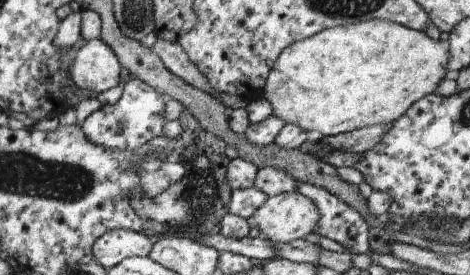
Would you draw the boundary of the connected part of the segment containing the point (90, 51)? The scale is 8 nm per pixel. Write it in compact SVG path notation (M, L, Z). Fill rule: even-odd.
M100 38L88 41L87 44L79 49L73 63L73 67L68 71L71 79L75 81L77 87L81 87L85 91L91 91L94 96L108 89L113 89L113 87L117 87L123 81L121 69L122 71L125 70L123 65L121 65L121 61L119 61L119 57L117 57L117 53Z

